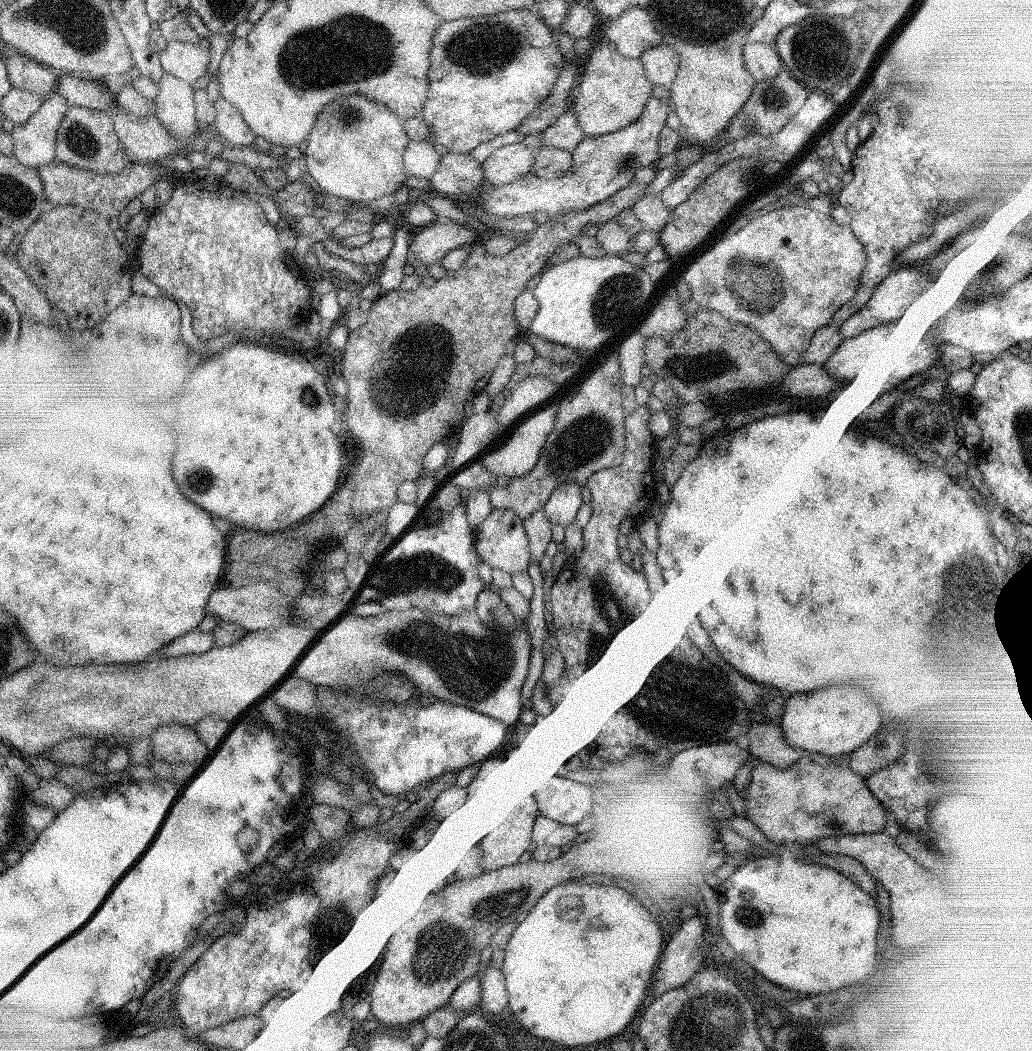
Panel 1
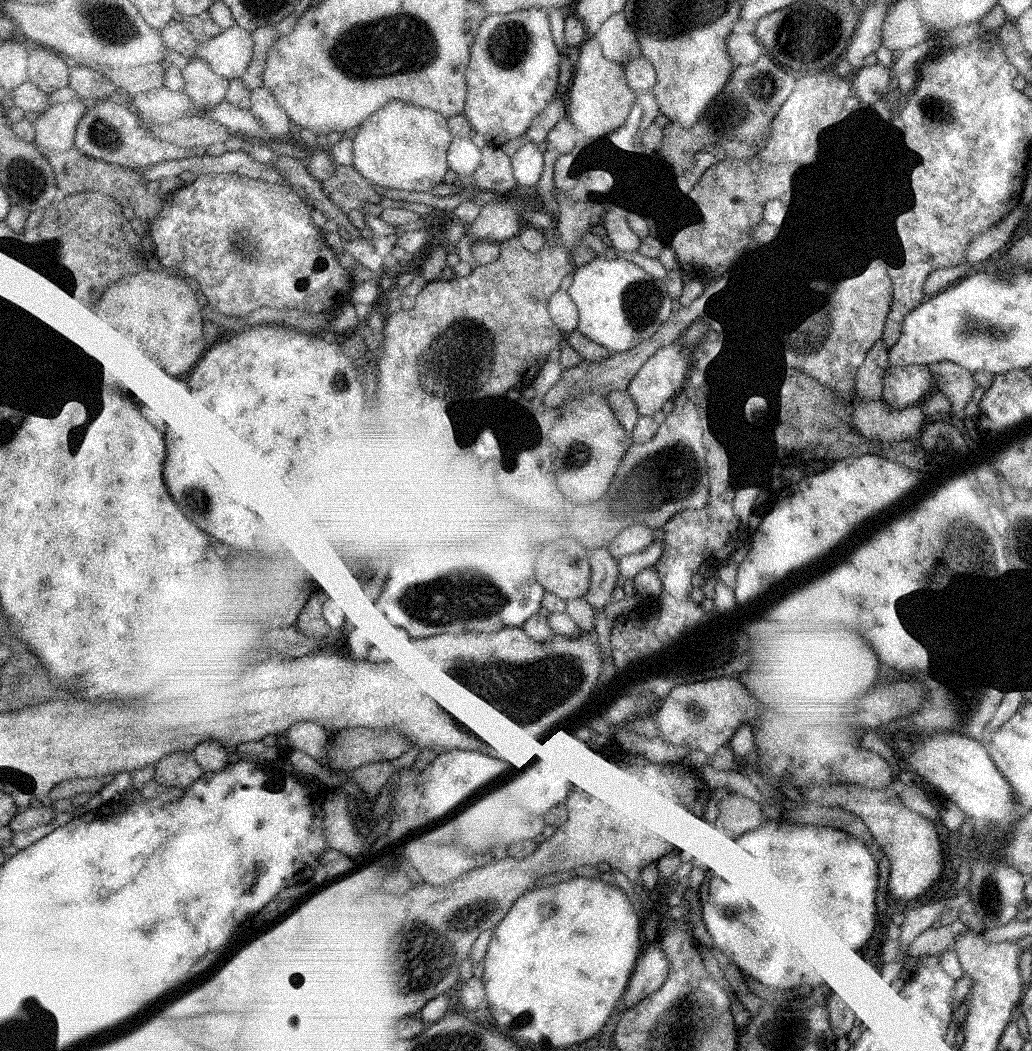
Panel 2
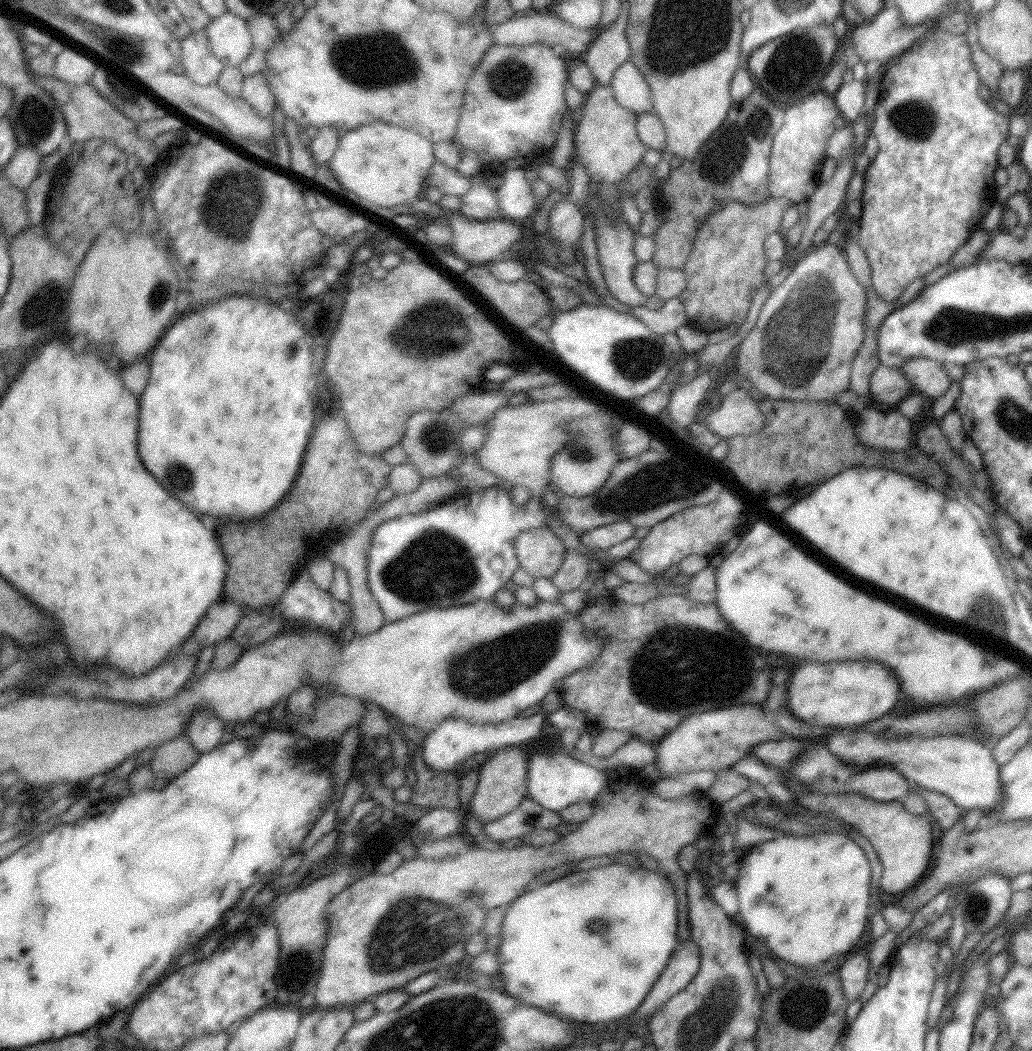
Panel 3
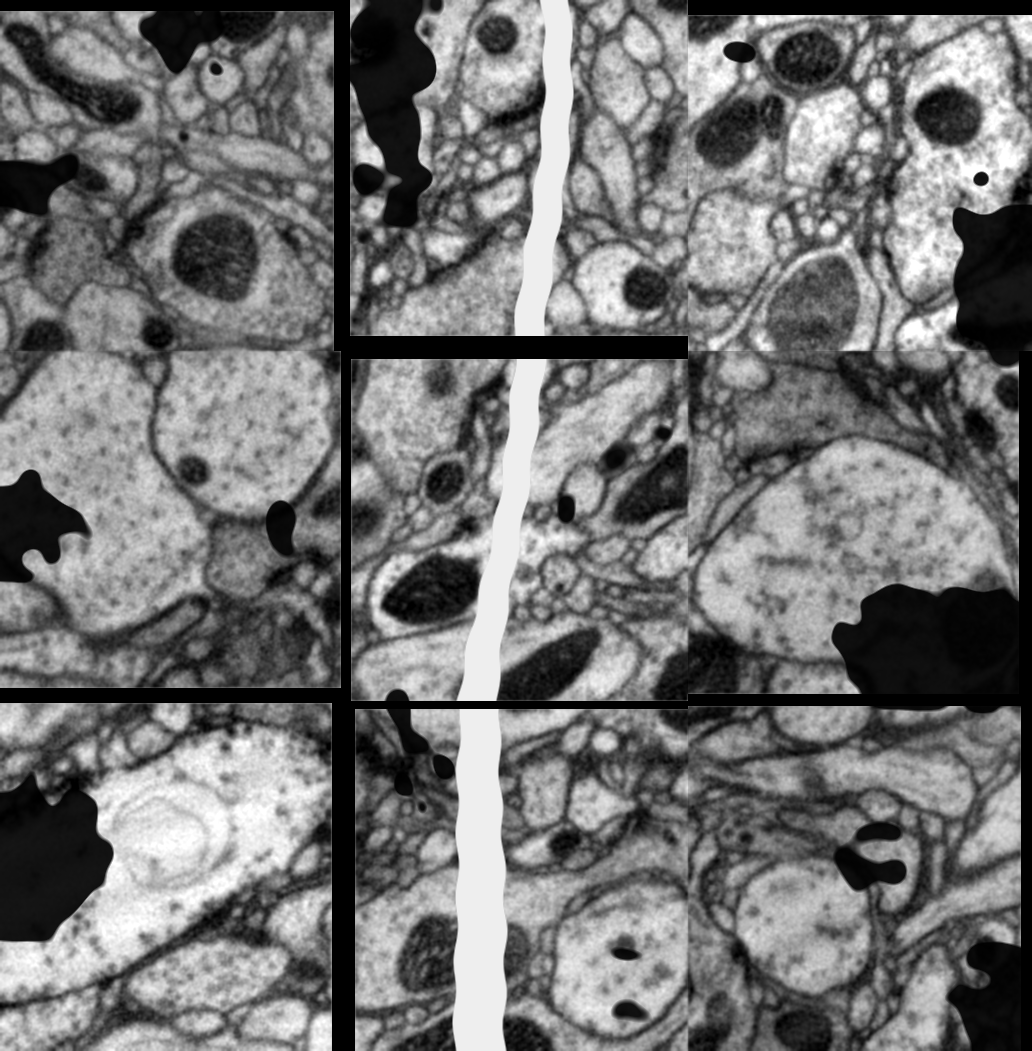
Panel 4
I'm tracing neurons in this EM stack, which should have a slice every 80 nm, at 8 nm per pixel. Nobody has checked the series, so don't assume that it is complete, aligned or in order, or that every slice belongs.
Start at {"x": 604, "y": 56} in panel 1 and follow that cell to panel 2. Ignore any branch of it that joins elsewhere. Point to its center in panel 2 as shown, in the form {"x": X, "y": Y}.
{"x": 599, "y": 97}

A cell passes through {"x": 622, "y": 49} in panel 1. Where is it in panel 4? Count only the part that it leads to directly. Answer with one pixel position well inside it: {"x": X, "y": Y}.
{"x": 639, "y": 40}

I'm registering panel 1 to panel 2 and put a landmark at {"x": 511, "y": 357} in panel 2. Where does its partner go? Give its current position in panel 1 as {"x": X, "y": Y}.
{"x": 469, "y": 360}

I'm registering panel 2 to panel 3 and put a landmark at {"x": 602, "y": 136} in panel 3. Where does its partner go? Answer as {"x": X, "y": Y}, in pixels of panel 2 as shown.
{"x": 600, "y": 92}

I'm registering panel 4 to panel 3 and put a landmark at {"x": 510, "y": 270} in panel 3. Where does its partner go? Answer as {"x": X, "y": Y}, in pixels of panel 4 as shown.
{"x": 510, "y": 230}

